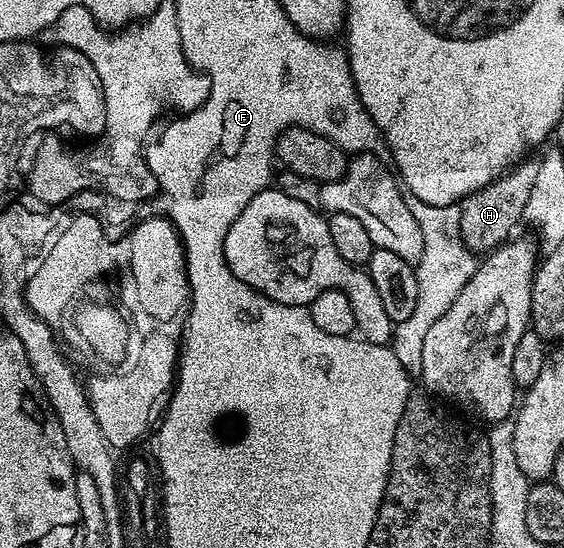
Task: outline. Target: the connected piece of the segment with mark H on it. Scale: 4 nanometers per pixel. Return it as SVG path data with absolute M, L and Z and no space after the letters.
M526 157L520 163L510 167L504 175L488 183L483 189L461 200L459 233L463 233L463 241L467 249L484 257L489 252L497 250L514 234L512 231L516 229L517 222L520 224L524 220L524 210L527 208L527 201L530 200L531 189L534 188L539 167L536 158Z

